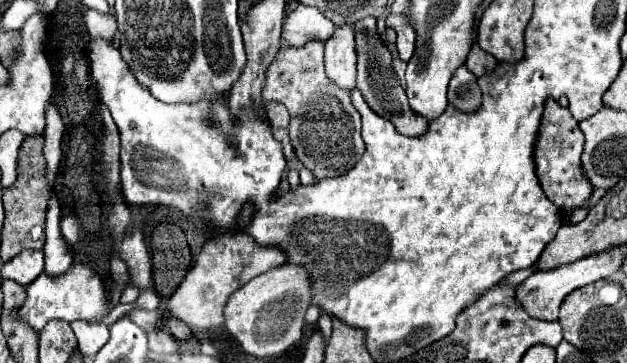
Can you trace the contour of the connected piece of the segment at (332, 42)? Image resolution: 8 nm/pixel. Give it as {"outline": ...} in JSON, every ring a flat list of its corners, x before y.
{"outline":[[351,25,339,27,337,35,333,35,327,43,325,43,325,73,331,79,331,83,335,83,339,89,345,91,353,91,355,89,355,37,353,37,353,29]]}

